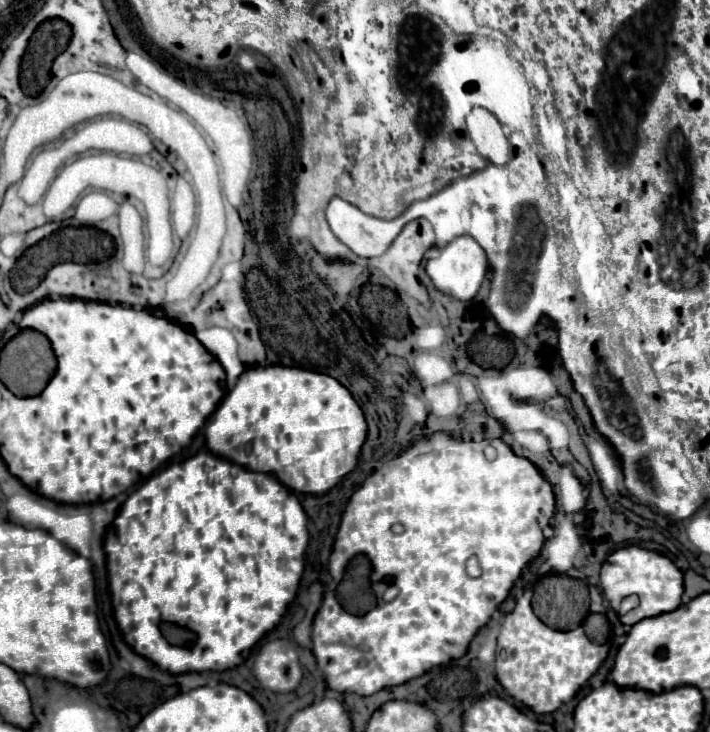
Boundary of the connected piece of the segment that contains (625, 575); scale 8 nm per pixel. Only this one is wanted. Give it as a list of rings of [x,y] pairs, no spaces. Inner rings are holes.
[[[623,546],[623,548],[615,550],[613,554],[609,554],[607,560],[603,562],[601,588],[615,612],[619,612],[619,602],[625,596],[629,596],[629,594],[639,596],[639,600],[641,600],[639,608],[621,616],[623,624],[633,626],[643,618],[677,610],[677,606],[681,604],[681,594],[683,594],[683,572],[673,564],[673,560],[669,560],[667,556],[663,556],[655,550],[647,550],[641,546]]]

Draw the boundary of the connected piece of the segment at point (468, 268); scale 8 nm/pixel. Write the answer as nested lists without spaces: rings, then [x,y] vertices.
[[[457,236],[455,240],[451,240],[441,250],[441,254],[437,258],[431,258],[427,262],[425,270],[427,270],[429,278],[431,278],[431,282],[435,284],[435,288],[439,288],[441,292],[451,294],[451,296],[455,296],[459,300],[471,300],[477,294],[477,290],[479,290],[479,286],[481,286],[481,282],[485,278],[487,266],[489,266],[487,264],[487,254],[477,244],[477,240],[471,238],[471,236]]]

